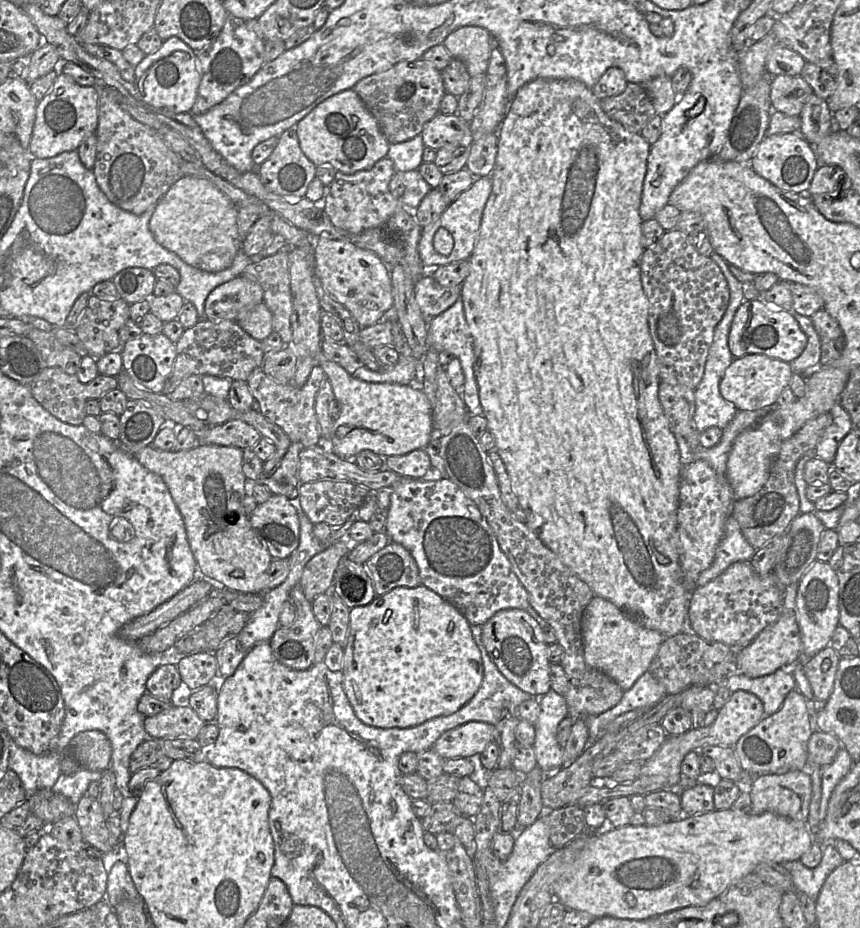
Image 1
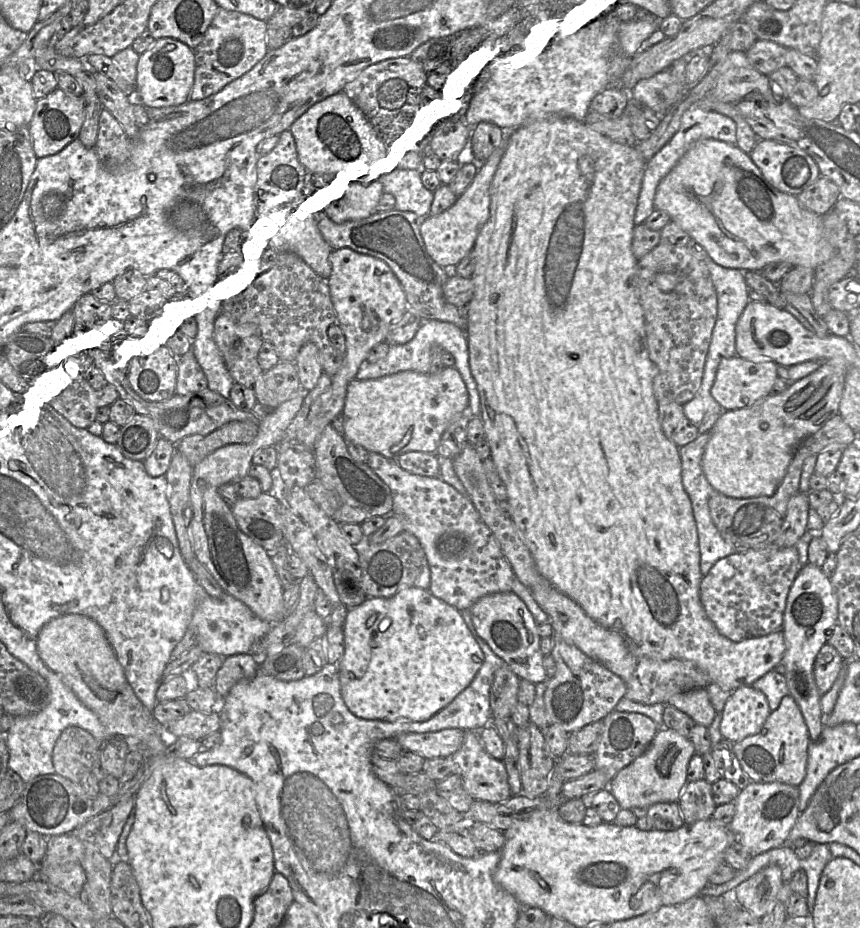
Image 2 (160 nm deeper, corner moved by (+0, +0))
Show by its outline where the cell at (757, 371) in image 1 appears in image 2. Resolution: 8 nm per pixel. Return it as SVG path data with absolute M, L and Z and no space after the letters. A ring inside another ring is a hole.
M738 355L725 358L718 366L711 394L724 410L750 407L772 394L775 381L779 377L777 367L778 364L771 359L751 361Z

